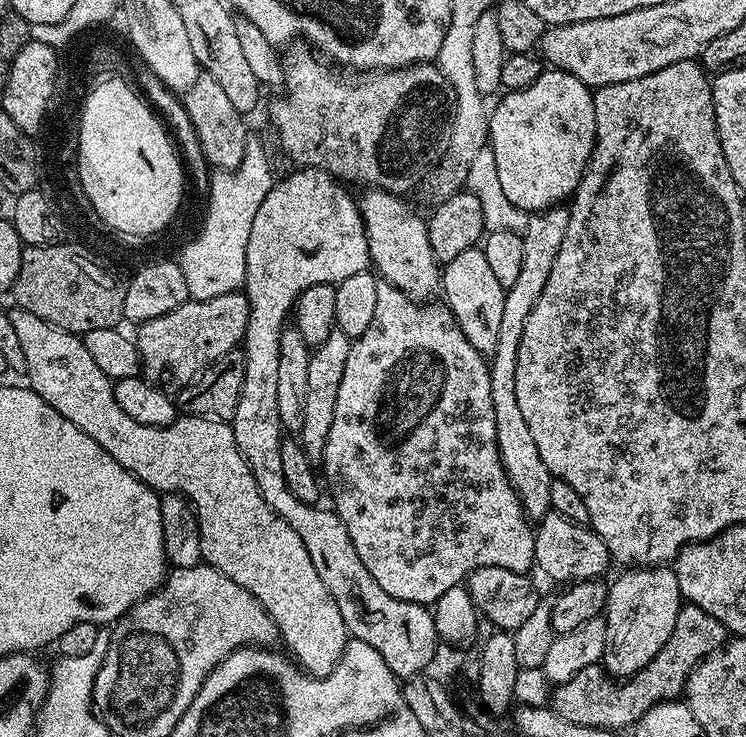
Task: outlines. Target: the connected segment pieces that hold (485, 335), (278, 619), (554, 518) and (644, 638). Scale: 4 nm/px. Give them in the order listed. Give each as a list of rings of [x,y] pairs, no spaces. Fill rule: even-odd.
[[[477,246],[458,254],[454,262],[442,268],[442,300],[454,314],[462,334],[474,346],[474,350],[491,354],[498,346],[498,329],[502,322],[502,306],[506,289],[498,281],[488,265],[483,247]]]
[[[17,307],[10,311],[10,323],[18,333],[22,354],[26,354],[24,372],[28,376],[27,387],[54,406],[62,418],[70,418],[70,422],[74,422],[82,434],[90,434],[90,438],[94,438],[94,442],[98,442],[98,446],[102,446],[102,450],[106,450],[106,454],[110,454],[118,466],[130,470],[134,478],[158,494],[179,494],[186,498],[196,509],[200,523],[203,563],[217,568],[226,574],[226,578],[238,582],[242,590],[250,590],[250,594],[262,602],[276,623],[282,644],[284,640],[283,647],[307,675],[313,678],[330,675],[342,658],[344,647],[350,643],[350,633],[342,618],[342,610],[338,610],[338,602],[334,602],[330,590],[326,590],[326,582],[318,578],[318,570],[314,570],[314,562],[310,562],[310,554],[302,538],[298,538],[298,530],[287,524],[268,505],[266,498],[262,498],[258,482],[254,482],[254,474],[240,452],[240,444],[234,442],[231,423],[205,416],[180,414],[174,422],[170,422],[170,426],[142,426],[134,422],[134,418],[129,418],[122,406],[118,406],[112,389],[113,381],[102,374],[102,370],[98,370],[94,358],[90,358],[90,350],[86,350],[83,339],[77,333],[62,330],[50,322],[42,322],[42,318]]]
[[[550,510],[535,525],[534,531],[535,567],[541,568],[550,579],[577,582],[594,580],[605,575],[603,572],[607,570],[608,564],[610,565],[608,547],[589,525],[570,522],[570,518],[562,518],[558,513]]]
[[[638,566],[627,569],[608,589],[607,606],[604,617],[607,622],[606,650],[602,661],[605,671],[614,678],[624,680],[631,678],[644,669],[654,655],[666,644],[673,633],[678,610],[683,603],[683,596],[678,590],[678,580],[675,571],[668,566]]]

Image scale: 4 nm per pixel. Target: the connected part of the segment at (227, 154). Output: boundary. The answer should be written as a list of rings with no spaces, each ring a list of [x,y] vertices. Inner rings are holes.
[[[201,74],[194,86],[190,86],[188,91],[183,93],[182,103],[190,122],[194,122],[194,134],[198,134],[202,154],[209,165],[216,170],[231,170],[239,166],[246,154],[250,133],[244,125],[245,117],[238,110],[234,110],[230,98],[226,98],[216,79]]]

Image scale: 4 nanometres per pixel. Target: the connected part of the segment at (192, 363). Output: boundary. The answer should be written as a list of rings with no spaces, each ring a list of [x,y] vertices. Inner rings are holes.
[[[240,290],[218,294],[218,298],[190,298],[178,306],[178,310],[170,310],[170,314],[162,314],[162,318],[150,318],[134,332],[144,379],[165,382],[172,376],[176,386],[192,383],[210,365],[218,362],[218,358],[241,347],[248,322],[250,306],[247,296]]]

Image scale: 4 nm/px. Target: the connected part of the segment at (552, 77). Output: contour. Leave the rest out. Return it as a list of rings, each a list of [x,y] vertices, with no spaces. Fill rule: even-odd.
[[[545,70],[530,86],[526,86],[517,92],[505,91],[504,97],[497,102],[496,109],[493,112],[491,109],[488,116],[488,139],[494,150],[494,162],[498,166],[498,178],[502,182],[502,190],[506,190],[506,198],[510,198],[510,202],[514,202],[514,206],[518,206],[522,211],[529,214],[541,212],[544,208],[550,208],[567,201],[575,193],[576,187],[580,185],[580,179],[584,177],[588,159],[591,158],[596,145],[596,115],[594,114],[592,93],[593,89],[589,88],[587,84],[583,84],[578,78],[574,78],[574,74],[559,70]]]

